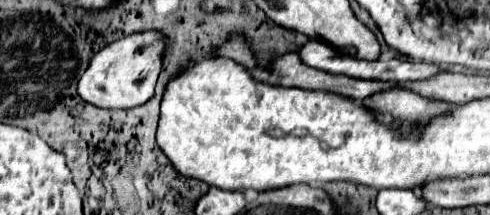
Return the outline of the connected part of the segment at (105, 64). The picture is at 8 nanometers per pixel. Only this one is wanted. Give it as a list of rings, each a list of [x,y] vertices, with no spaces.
[[[144,31],[114,41],[92,55],[88,69],[78,81],[78,95],[102,109],[132,109],[144,105],[152,95],[160,73],[164,43],[160,33]]]

